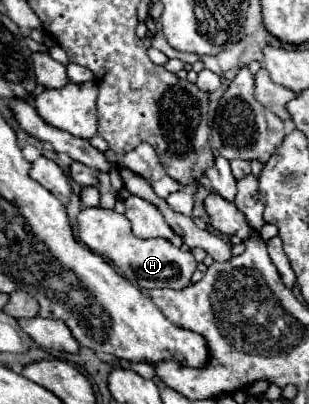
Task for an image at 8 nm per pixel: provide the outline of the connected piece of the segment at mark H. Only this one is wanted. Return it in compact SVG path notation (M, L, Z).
M102 206L82 208L78 214L78 236L92 252L110 260L116 270L130 280L134 286L152 290L152 288L172 288L180 290L190 284L190 276L196 270L196 260L190 250L180 250L164 238L136 238L130 230L130 222L124 214L108 210Z

